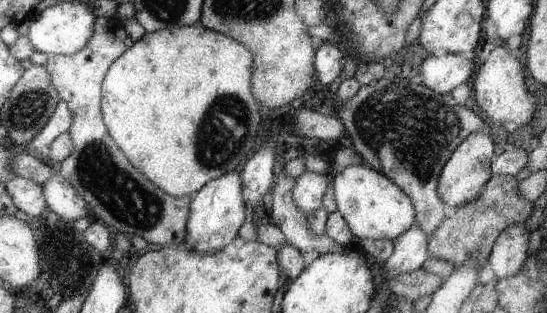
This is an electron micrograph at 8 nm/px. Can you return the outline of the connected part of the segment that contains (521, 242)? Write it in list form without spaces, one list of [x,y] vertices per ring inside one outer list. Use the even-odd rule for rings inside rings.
[[[511,225],[507,227],[493,243],[487,263],[495,273],[495,279],[511,279],[515,277],[523,263],[527,261],[527,243],[531,231],[525,225]]]

